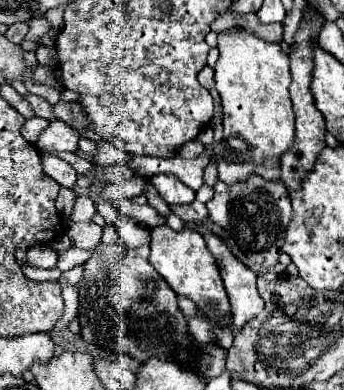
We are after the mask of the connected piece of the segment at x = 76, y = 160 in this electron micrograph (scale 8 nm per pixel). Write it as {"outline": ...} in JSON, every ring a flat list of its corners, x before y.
{"outline":[[60,153,60,157,64,161,68,161,76,169,78,175,90,175,92,173,92,163,86,159,80,159,76,153]]}

